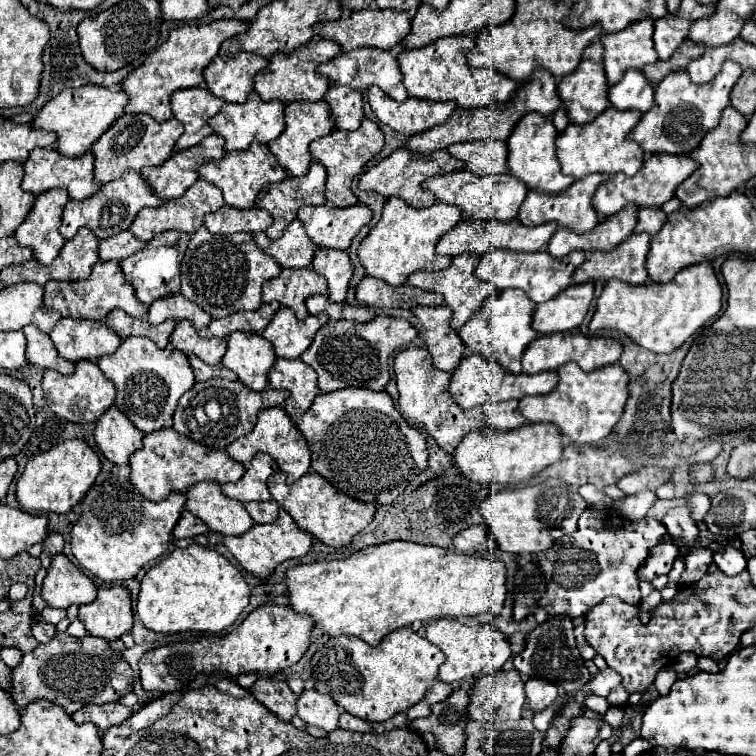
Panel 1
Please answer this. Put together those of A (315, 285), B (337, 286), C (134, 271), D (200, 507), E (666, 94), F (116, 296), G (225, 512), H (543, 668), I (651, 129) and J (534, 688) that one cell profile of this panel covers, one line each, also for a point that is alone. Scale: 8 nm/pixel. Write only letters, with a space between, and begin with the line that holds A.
A
B
C
D G
E I
F
H
J

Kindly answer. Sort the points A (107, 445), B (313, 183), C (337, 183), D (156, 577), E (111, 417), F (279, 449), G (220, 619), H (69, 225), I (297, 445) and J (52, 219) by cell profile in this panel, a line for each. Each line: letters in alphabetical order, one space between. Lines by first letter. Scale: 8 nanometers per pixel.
A E
B
C
D G
F I
H
J

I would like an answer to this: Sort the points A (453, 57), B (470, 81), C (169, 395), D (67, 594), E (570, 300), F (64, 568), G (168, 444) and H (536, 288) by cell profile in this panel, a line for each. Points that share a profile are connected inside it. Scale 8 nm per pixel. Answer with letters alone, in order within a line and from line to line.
A B
C
D F
E
G
H

